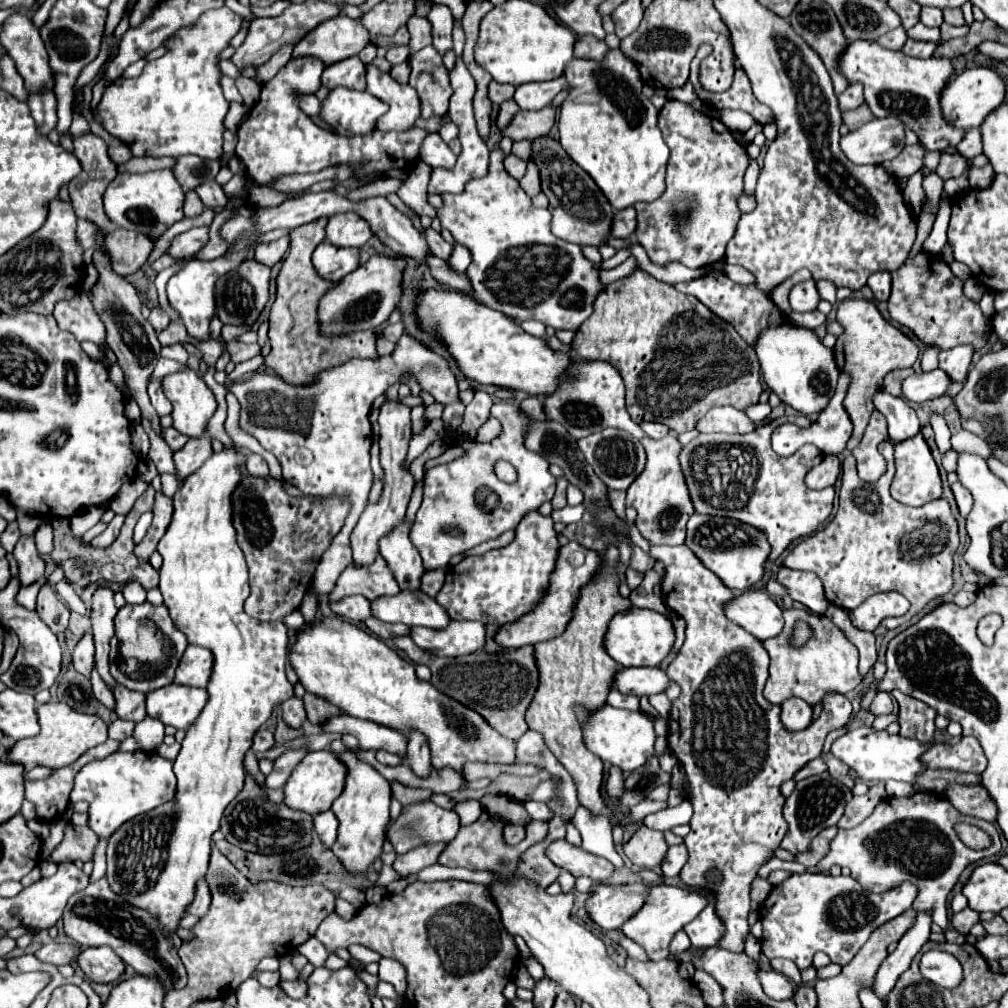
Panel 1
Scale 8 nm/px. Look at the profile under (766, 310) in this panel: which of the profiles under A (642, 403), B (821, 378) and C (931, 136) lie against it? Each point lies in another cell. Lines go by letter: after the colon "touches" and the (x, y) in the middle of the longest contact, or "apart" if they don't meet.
A: touches (715, 314)
B: touches (767, 329)
C: apart

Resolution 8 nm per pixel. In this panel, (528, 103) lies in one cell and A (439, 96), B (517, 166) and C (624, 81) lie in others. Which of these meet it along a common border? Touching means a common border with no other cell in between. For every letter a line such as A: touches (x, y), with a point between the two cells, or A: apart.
A: apart
B: apart
C: touches (566, 80)

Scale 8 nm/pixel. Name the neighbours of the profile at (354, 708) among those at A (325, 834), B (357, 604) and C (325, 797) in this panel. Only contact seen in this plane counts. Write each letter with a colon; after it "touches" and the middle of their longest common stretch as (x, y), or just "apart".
A: apart
B: touches (348, 620)
C: apart

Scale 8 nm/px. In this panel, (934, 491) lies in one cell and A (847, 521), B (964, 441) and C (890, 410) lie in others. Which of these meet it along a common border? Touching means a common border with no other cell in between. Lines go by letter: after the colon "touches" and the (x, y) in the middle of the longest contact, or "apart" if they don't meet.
A: touches (891, 483)
B: apart
C: touches (906, 439)

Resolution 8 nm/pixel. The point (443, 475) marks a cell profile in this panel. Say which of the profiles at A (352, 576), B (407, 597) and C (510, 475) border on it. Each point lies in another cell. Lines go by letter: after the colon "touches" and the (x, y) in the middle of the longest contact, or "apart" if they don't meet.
A: apart
B: apart
C: touches (512, 467)

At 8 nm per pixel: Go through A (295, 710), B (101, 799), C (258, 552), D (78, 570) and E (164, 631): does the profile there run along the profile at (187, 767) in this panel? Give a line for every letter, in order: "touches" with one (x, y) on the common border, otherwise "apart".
A: touches (287, 699)
B: touches (154, 808)
C: touches (245, 561)
D: touches (159, 579)
E: touches (175, 625)

